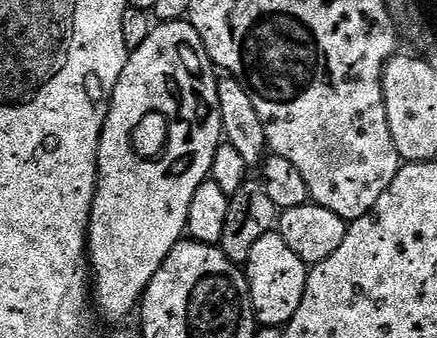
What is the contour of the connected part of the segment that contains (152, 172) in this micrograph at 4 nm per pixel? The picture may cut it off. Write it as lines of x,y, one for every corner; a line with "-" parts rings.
188,20
180,22
162,22
154,25
153,31
129,55
127,64
119,76
119,84
115,84
113,99
109,101
109,114
105,117
105,127
99,140
97,153
97,191
89,217
89,265
91,267
91,294
95,299
95,306
101,309
101,314
109,322
121,322
124,318
134,317
140,307
141,297
145,294
147,284
151,284
151,276
159,272
163,260
175,248
175,244
182,241
187,234
187,216
191,212
191,200
199,184
203,184
213,173
215,152
223,141
223,127
221,124
221,109
219,108
218,71
209,59
207,48
199,36
197,29

